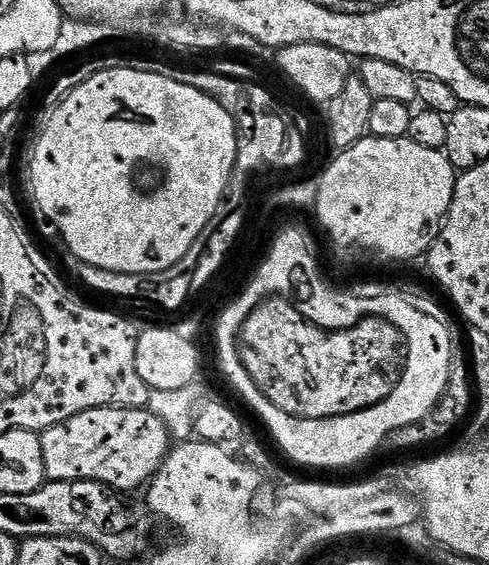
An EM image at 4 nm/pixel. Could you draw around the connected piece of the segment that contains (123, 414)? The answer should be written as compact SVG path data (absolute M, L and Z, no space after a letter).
M143 407L87 409L87 413L71 417L71 421L63 421L51 429L40 432L40 437L46 480L55 483L96 483L106 489L114 487L117 491L133 491L141 486L144 488L165 464L171 450L168 425L155 413Z

